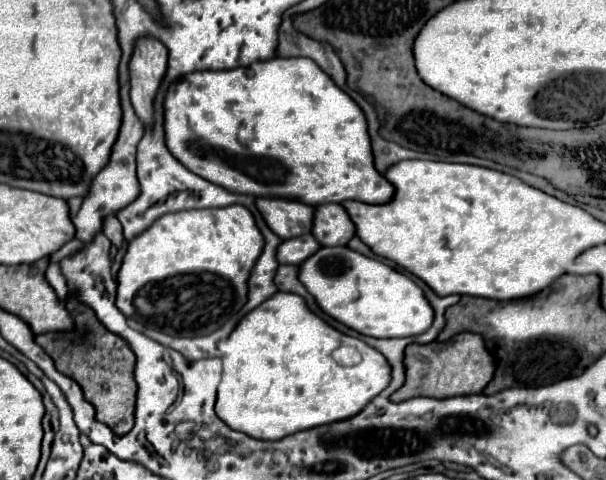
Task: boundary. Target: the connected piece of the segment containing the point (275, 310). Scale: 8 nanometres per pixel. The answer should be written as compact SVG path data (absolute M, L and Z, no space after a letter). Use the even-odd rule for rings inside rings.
M276 292L272 298L248 312L238 322L232 338L228 338L228 344L230 352L222 358L224 374L218 386L216 414L232 430L244 432L258 440L280 440L302 430L348 420L360 414L360 410L364 410L376 398L376 394L380 394L390 384L392 378L388 360L378 350L326 324L308 308L306 300L296 294ZM344 344L354 346L362 354L362 362L358 366L340 366L334 362L332 352Z

